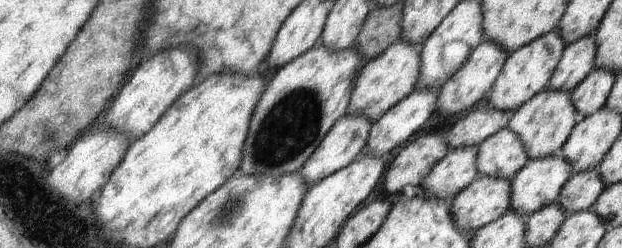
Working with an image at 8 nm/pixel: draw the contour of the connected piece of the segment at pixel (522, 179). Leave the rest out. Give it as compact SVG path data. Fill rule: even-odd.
M554 155L540 160L531 160L511 178L509 210L521 215L530 215L542 207L555 204L560 189L572 174L570 163L567 163L562 156Z

